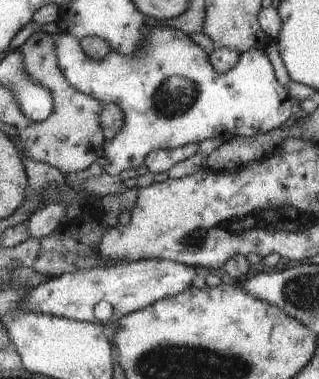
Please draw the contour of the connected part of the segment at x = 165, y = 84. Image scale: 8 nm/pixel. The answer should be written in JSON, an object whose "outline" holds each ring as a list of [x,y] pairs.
{"outline":[[[149,27],[145,32],[143,47],[126,56],[110,51],[103,59],[91,59],[81,47],[81,42],[72,35],[52,35],[57,52],[57,63],[66,80],[77,91],[96,97],[102,104],[114,103],[123,110],[123,127],[98,152],[96,162],[109,175],[119,175],[128,168],[143,166],[149,152],[158,149],[173,149],[190,143],[199,143],[208,138],[220,138],[222,142],[235,136],[251,137],[280,128],[292,116],[292,102],[276,76],[264,49],[252,49],[240,54],[237,64],[227,73],[217,73],[209,61],[209,54],[194,43],[180,29]]]}

